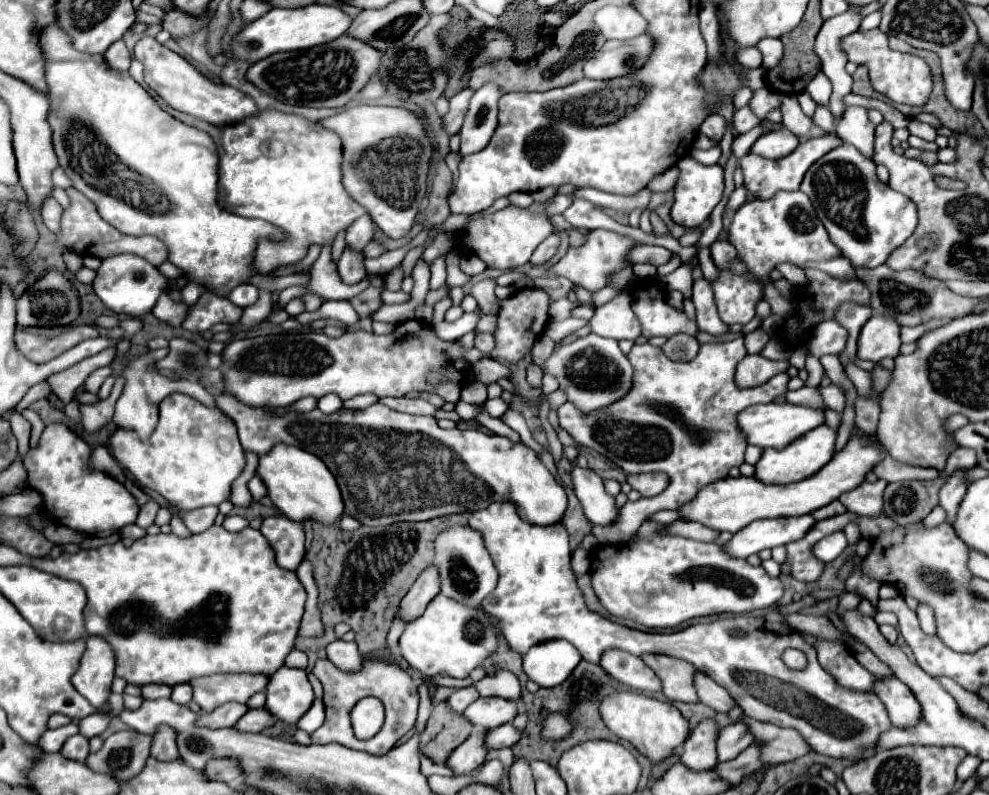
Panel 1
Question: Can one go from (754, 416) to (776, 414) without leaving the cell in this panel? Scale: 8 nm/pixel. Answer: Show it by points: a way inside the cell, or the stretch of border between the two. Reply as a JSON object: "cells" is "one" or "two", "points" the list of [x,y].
{"cells":"one","points":[[765,416]]}

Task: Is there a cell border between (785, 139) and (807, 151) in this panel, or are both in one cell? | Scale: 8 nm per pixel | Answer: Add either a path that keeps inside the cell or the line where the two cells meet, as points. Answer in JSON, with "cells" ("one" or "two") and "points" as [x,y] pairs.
{"cells":"two","points":[[749,153],[770,160],[781,160],[793,154],[801,143]]}

